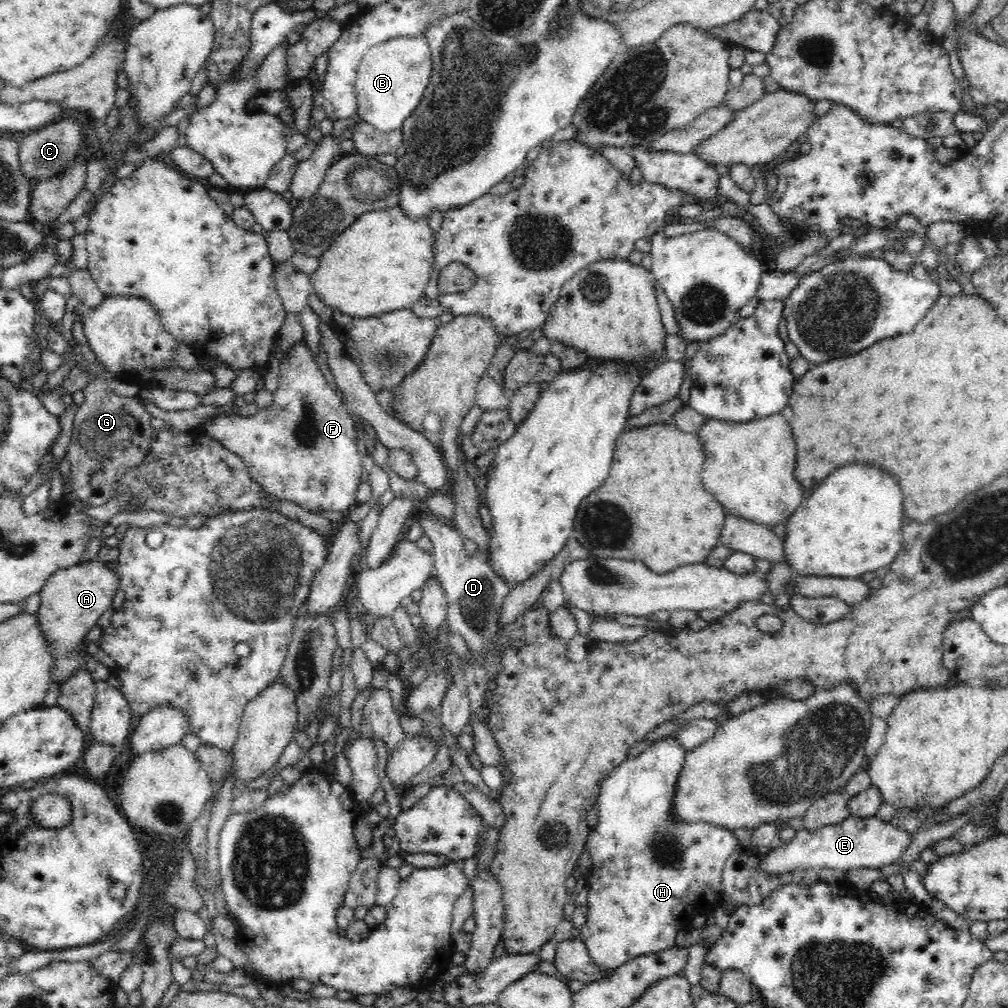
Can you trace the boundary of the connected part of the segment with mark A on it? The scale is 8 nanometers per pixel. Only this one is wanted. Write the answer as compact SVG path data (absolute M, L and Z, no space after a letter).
M100 560L60 570L52 574L42 587L40 607L37 612L38 626L49 642L55 667L52 679L61 685L76 672L86 667L89 647L79 647L86 642L86 634L96 626L108 607L112 604L114 593L119 588L118 572L113 572Z

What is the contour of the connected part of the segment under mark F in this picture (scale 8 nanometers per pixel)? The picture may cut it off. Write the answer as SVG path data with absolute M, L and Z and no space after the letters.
M304 337L290 347L279 366L278 387L273 392L269 407L259 409L249 418L242 415L224 415L202 423L200 430L206 438L216 440L234 454L238 454L247 467L250 477L264 492L278 499L286 499L313 512L333 510L342 512L356 507L356 491L365 473L362 458L358 452L358 429L351 413L342 405L341 398L326 383L324 374L314 360Z

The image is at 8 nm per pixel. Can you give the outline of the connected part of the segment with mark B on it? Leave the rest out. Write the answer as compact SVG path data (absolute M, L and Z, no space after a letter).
M400 37L373 46L362 57L356 80L357 114L382 132L402 129L402 124L424 96L432 75L432 53L427 38Z

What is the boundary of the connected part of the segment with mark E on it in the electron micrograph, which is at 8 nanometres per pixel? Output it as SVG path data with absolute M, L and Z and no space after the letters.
M850 815L844 822L826 825L816 830L803 828L796 831L790 842L781 842L776 849L770 850L766 858L760 860L760 869L768 875L777 875L794 869L839 868L846 871L851 868L883 868L896 860L910 848L916 833L902 831L878 817L856 817Z

